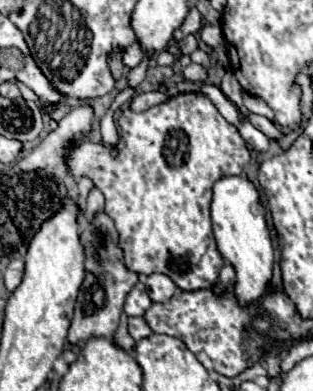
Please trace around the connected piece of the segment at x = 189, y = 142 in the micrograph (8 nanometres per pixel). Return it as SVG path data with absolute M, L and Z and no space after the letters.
M181 93L145 113L133 113L125 107L119 119L119 135L121 149L115 157L111 155L110 146L81 139L69 149L67 163L75 177L89 177L105 195L105 213L117 225L121 247L125 251L125 265L139 275L165 273L179 289L185 291L215 285L225 261L211 231L211 187L225 175L241 175L243 167L251 159L247 143L239 135L237 127L227 123L211 99L203 93Z

